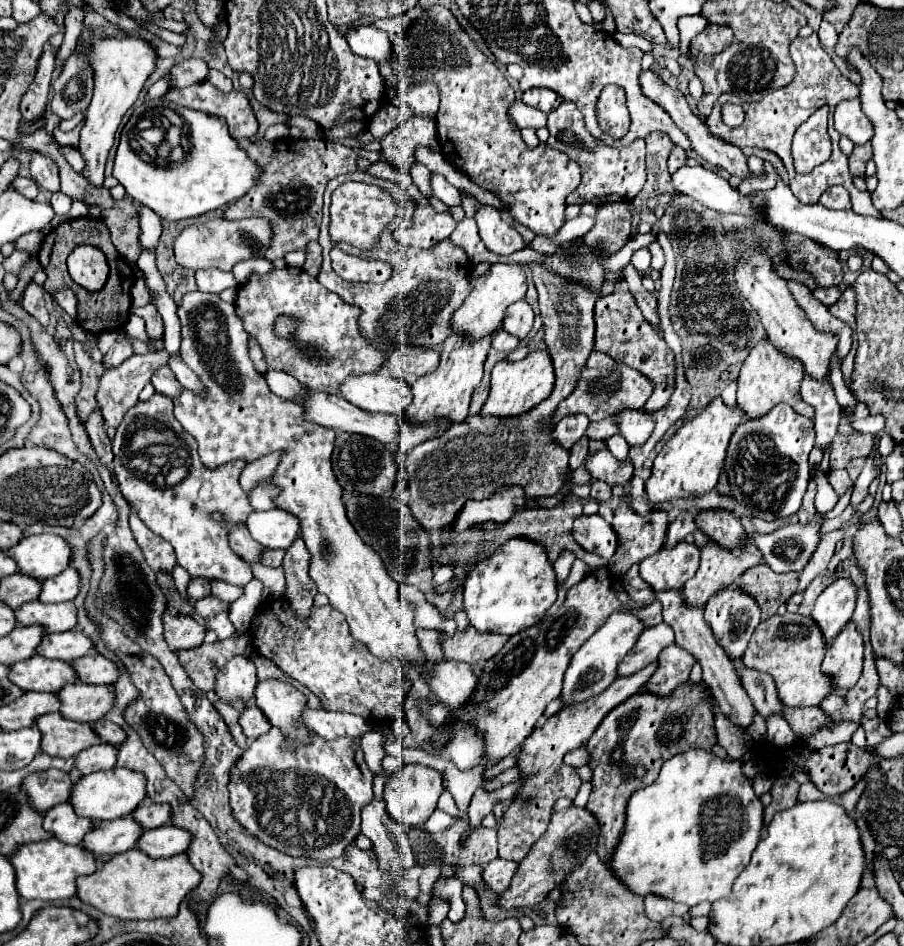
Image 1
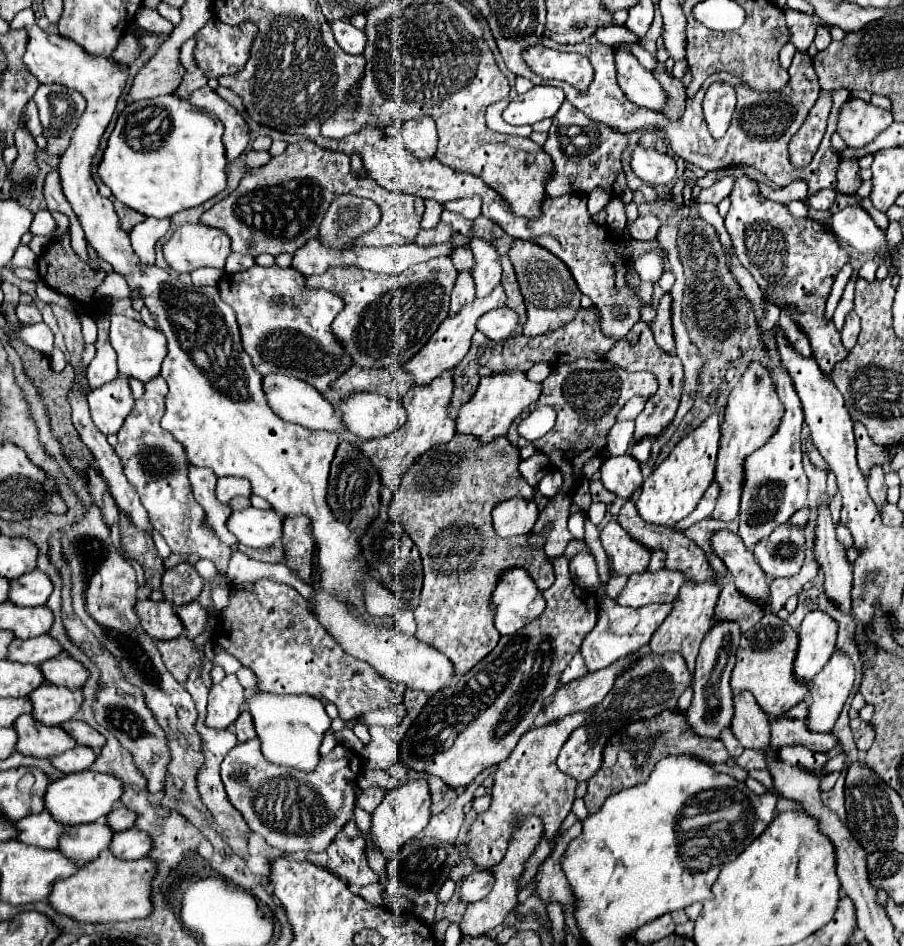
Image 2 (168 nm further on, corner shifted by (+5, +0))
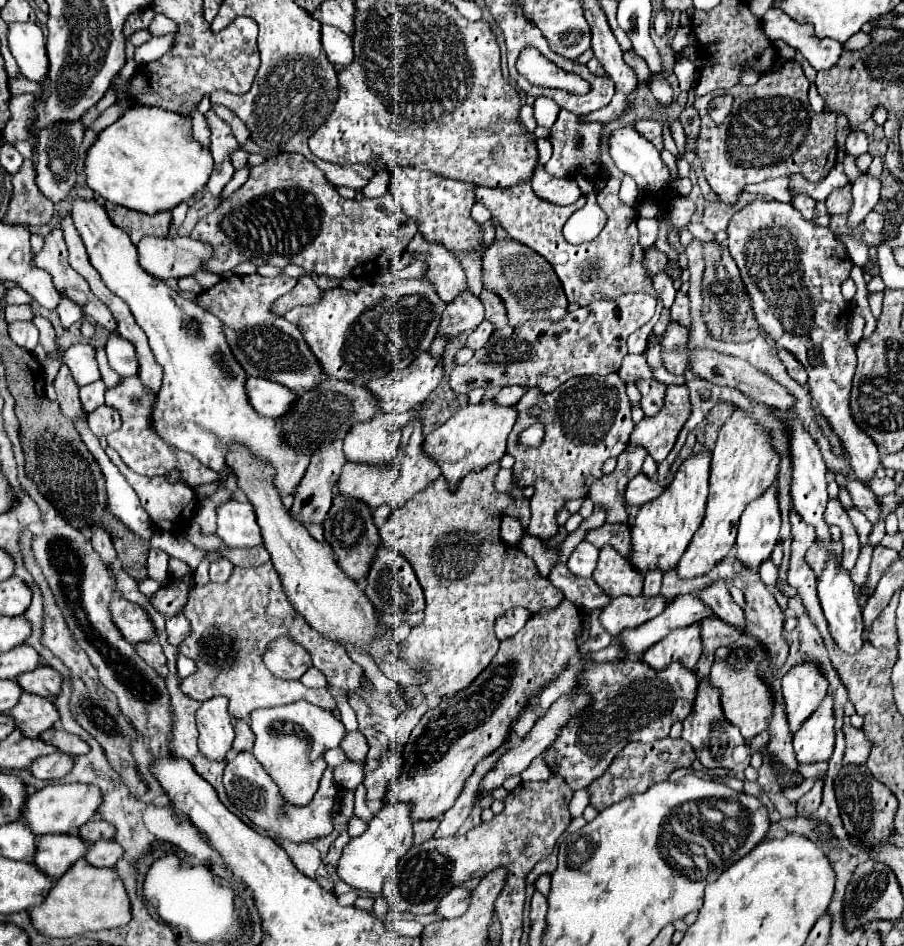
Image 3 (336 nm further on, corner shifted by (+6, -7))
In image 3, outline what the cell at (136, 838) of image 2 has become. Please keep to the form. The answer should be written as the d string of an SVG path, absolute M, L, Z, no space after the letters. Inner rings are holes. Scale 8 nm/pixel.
M105 840L105 842L93 842L87 846L87 852L85 852L85 860L97 868L111 868L115 866L115 862L121 858L123 850L121 846L117 846L115 842L111 840Z

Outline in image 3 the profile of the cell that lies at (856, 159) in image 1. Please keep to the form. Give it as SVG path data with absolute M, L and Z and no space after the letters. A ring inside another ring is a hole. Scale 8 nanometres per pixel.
M847 184L845 188L835 190L835 192L825 200L825 206L827 206L829 216L847 214L847 212L849 212L849 206L853 206L853 200L851 200L851 186Z

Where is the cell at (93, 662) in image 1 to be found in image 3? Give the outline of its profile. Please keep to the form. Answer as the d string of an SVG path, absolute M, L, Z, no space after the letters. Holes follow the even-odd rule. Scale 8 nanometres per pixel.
M37 666L35 670L21 674L17 678L17 684L29 694L35 694L41 698L55 698L61 690L61 680L63 680L61 674L55 672L53 668Z

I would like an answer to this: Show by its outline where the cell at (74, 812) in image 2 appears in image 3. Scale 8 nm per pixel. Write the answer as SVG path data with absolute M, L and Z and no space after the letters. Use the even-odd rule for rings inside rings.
M49 784L25 800L25 824L33 834L73 834L83 826L99 808L101 790L89 784Z

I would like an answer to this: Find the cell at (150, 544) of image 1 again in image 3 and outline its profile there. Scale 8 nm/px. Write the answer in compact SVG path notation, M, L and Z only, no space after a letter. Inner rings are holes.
M61 366L55 380L53 380L53 388L57 394L57 402L61 404L61 410L65 416L75 418L75 416L83 416L83 408L81 408L81 400L79 400L79 388L69 372L67 366Z

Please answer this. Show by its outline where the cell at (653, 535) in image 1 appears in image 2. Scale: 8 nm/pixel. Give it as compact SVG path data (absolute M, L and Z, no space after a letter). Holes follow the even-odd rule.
M616 519L604 525L604 529L600 531L600 539L608 555L612 575L632 575L648 569L652 551L646 551L642 543L634 543L634 539L630 539L630 535Z

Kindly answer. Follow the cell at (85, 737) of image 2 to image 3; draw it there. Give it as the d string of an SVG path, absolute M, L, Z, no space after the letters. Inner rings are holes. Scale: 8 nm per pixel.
M51 728L45 734L39 736L43 742L49 742L51 746L55 746L59 752L69 754L69 756L79 756L79 754L87 754L89 746L75 734L69 734L61 728Z

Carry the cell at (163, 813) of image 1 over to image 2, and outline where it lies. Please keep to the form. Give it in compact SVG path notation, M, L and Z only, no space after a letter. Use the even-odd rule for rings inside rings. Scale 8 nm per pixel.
M118 803L114 807L114 811L108 815L108 825L114 829L114 831L126 831L130 827L134 827L134 819L138 819L138 815L130 809L126 809L122 803Z

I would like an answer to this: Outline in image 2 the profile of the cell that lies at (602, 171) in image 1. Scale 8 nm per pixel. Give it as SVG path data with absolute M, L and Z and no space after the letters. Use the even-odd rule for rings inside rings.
M564 101L560 111L552 119L552 127L548 131L548 141L544 143L544 151L554 159L554 175L546 185L546 191L552 199L560 195L578 193L590 195L594 189L604 189L608 195L620 197L626 191L626 175L622 167L622 153L628 147L628 137L588 119L580 113L572 103Z

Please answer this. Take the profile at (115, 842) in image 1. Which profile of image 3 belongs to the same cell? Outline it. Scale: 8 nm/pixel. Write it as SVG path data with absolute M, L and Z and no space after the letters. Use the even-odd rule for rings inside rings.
M53 834L37 838L37 854L33 854L31 864L43 874L57 880L65 870L83 858L87 846L77 834Z

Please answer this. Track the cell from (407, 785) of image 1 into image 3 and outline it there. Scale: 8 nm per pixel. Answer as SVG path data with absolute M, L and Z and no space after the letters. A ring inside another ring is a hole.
M385 804L373 816L367 830L361 836L349 840L337 864L337 874L345 884L349 884L355 890L367 890L373 896L381 894L385 878L397 868L399 858L413 844L413 822L409 818L409 812L411 812L409 804L393 804L393 806Z

